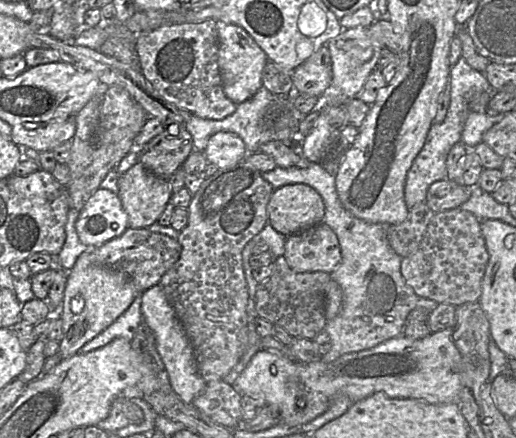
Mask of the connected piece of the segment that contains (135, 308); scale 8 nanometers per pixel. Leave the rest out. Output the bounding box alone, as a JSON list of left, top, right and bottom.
[79,294,143,353]

